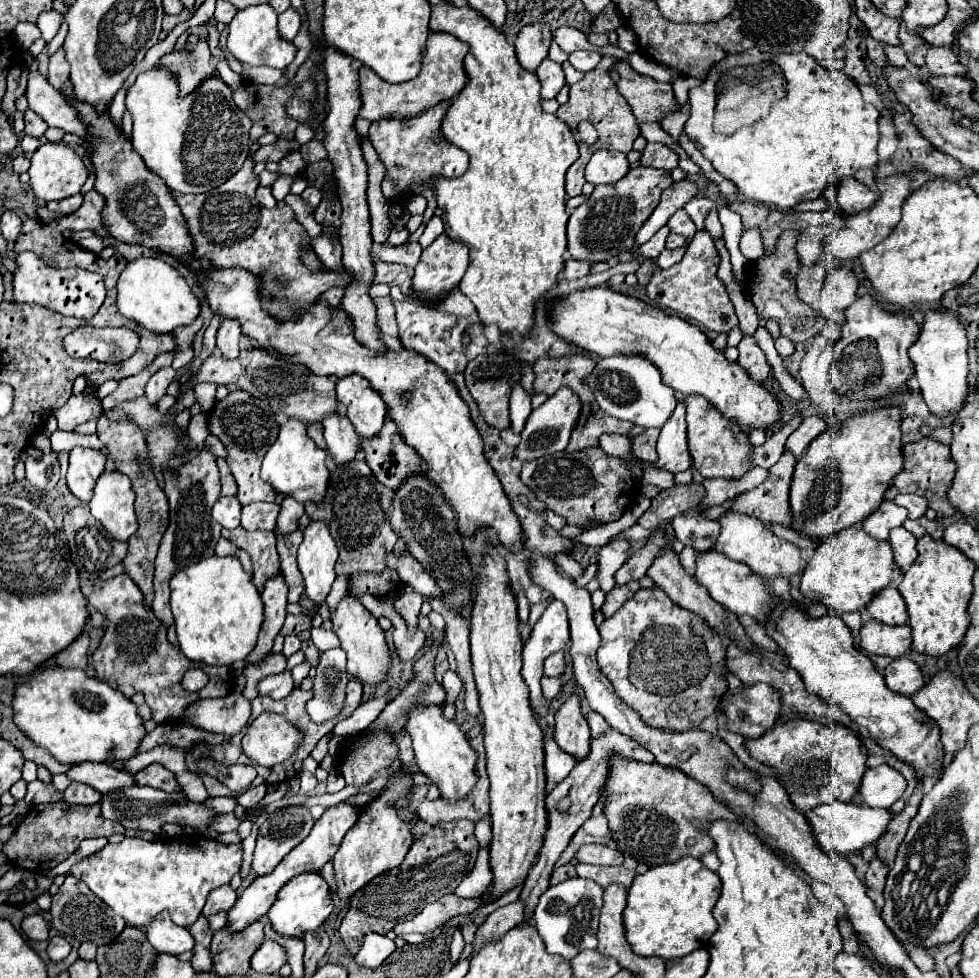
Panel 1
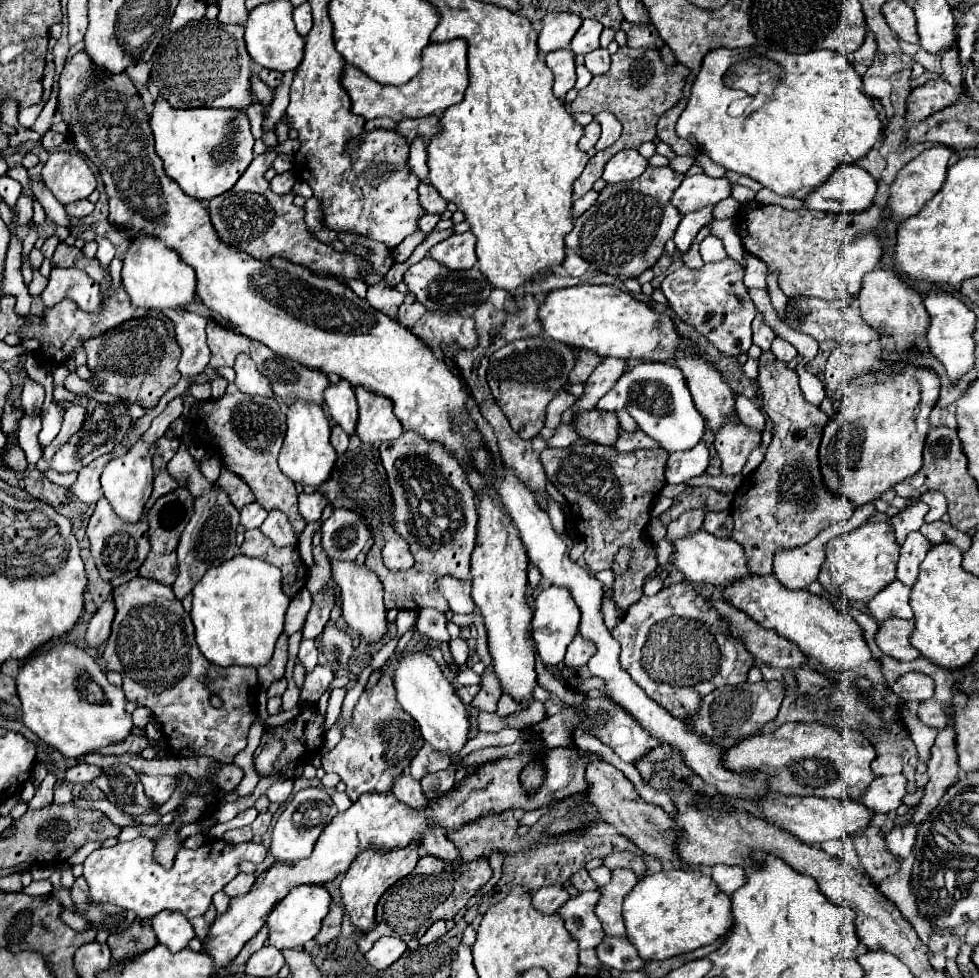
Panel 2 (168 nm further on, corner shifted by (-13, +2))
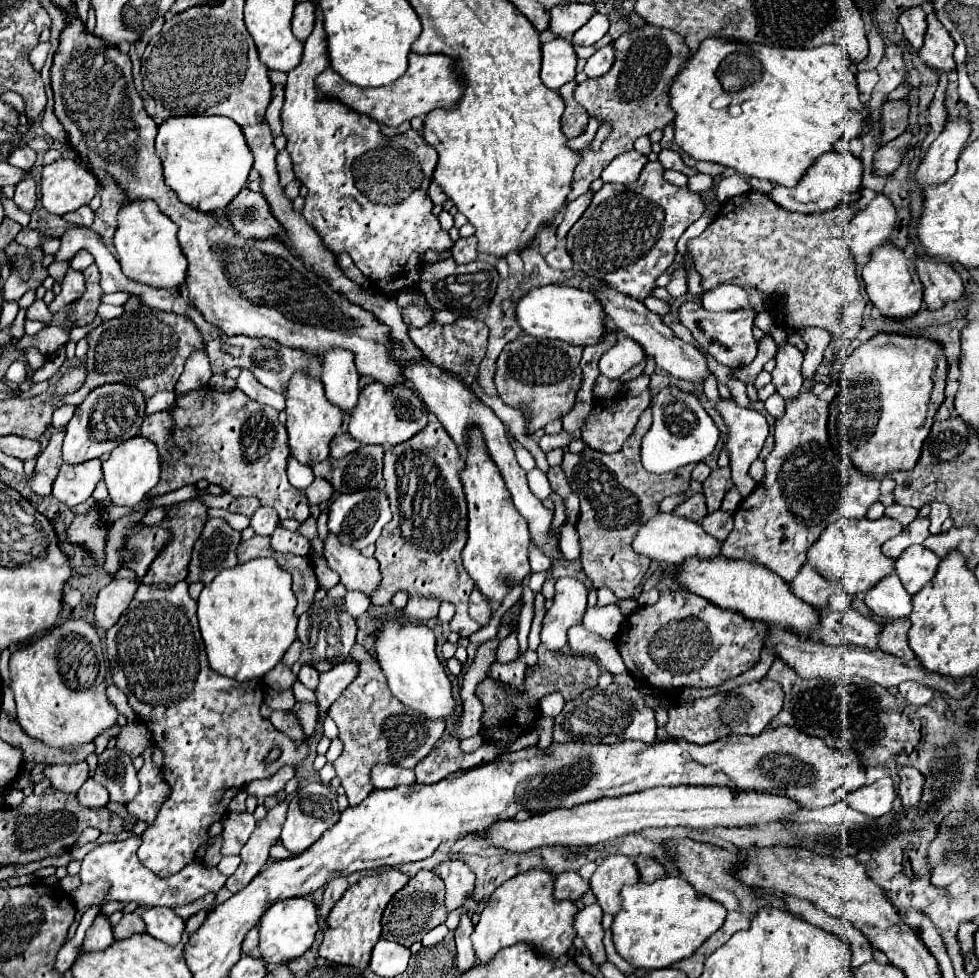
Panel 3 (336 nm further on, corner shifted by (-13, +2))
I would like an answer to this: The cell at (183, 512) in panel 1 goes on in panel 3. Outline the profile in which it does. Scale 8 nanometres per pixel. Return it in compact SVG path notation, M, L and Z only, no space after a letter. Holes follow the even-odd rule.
M208 519L202 535L194 543L188 565L188 583L210 583L222 569L236 567L236 547L240 533L234 531L226 519Z

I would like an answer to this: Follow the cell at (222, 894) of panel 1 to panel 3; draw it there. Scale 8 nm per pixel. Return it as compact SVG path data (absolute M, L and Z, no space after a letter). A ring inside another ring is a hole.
M282 801L272 811L268 811L268 815L256 825L256 829L250 835L248 843L240 851L240 855L242 855L240 867L226 881L226 889L228 891L232 891L232 893L242 891L258 875L258 871L264 867L264 863L268 861L270 847L280 837L282 823L286 819L286 809L288 809L288 803Z

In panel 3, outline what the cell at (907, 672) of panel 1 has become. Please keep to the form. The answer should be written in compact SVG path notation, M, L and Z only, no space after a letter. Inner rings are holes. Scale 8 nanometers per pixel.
M912 681L900 683L898 689L900 689L900 695L912 705L928 705L928 701L932 701L932 697L934 697L934 689L928 689L924 685L912 683Z

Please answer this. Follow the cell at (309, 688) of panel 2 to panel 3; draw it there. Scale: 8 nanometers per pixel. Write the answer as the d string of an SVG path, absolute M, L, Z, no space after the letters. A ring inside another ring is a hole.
M340 663L336 667L332 667L326 673L320 673L320 683L314 691L316 695L316 703L318 703L318 725L316 725L316 733L322 729L320 721L326 717L328 707L334 703L334 699L352 683L352 679L358 675L358 667L356 663Z

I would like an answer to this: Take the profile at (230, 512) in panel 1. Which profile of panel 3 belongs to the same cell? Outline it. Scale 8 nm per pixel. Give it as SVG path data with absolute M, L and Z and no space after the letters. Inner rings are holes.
M258 507L250 519L250 527L256 531L256 535L270 535L278 523L280 519L272 507Z

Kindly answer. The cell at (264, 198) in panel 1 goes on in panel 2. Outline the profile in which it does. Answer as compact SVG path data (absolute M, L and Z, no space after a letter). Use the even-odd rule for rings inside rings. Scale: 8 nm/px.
M286 171L286 173L276 175L270 181L270 191L274 191L276 195L286 195L286 193L292 191L294 183L296 183L296 173L294 171Z

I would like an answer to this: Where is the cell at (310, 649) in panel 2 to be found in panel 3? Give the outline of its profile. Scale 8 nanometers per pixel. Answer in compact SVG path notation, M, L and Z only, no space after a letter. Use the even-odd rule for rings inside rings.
M304 665L298 673L298 679L308 687L308 689L316 689L316 683L318 683L318 671L312 667L312 665Z

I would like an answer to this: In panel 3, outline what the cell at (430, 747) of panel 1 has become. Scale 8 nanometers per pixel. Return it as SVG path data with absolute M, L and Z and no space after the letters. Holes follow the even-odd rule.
M406 621L388 623L378 635L376 655L392 695L402 701L404 707L414 709L432 721L448 721L448 717L454 715L456 699L452 693L452 683L436 657L434 633L426 625Z

